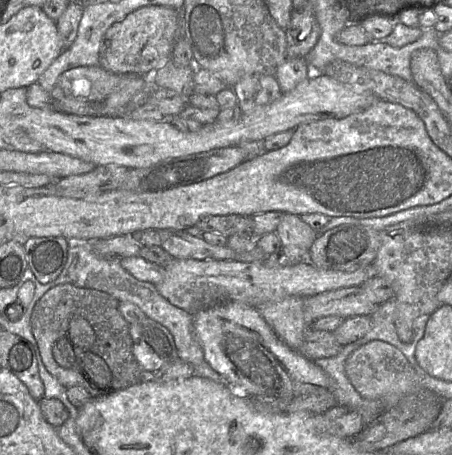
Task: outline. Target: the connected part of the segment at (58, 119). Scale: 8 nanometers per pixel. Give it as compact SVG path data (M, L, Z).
M313 72L312 76L298 84L293 90L284 92L279 99L271 104L255 108L249 114L243 114L235 121L220 122L217 115L220 108L201 109L188 105L179 115L193 119L203 126L193 132L184 132L176 128L170 118L160 122L149 120L133 120L129 117L90 117L66 114L61 111L52 111L28 107L18 116L18 125L34 141L38 142L43 150L70 155L81 160L91 162L96 167L109 164L124 166L128 169L146 168L161 161L177 158L189 154L197 154L215 148L239 145L242 141L263 142L266 138L289 129L295 129L300 124L326 118L345 118L358 113L375 103L379 99L372 92L357 84L346 84L328 77L322 73Z

